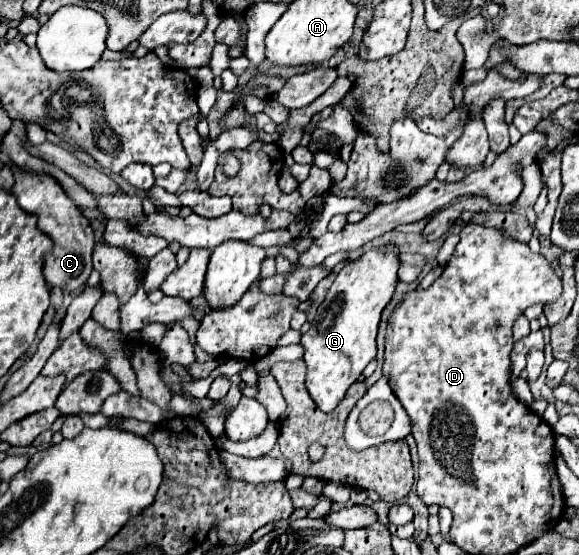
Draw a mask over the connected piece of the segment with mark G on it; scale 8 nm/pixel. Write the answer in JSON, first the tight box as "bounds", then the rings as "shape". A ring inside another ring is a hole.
{"bounds":[301,246,399,412],"shape":[[[387,246],[385,250],[373,248],[359,260],[349,262],[337,274],[335,282],[327,290],[325,300],[317,308],[309,332],[301,338],[301,344],[305,346],[303,360],[307,362],[305,384],[311,398],[323,412],[337,408],[349,386],[357,382],[363,368],[375,358],[377,324],[381,320],[383,308],[395,292],[397,270],[399,252],[395,246]]]}

